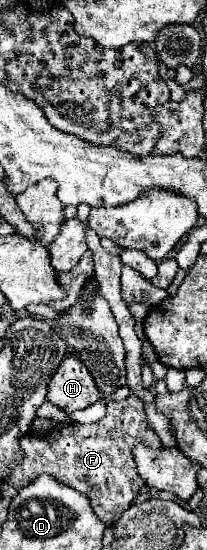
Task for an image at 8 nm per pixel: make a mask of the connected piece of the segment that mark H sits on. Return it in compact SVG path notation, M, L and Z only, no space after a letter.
M66 356L50 380L48 402L64 412L84 410L100 400L100 390L78 356Z

